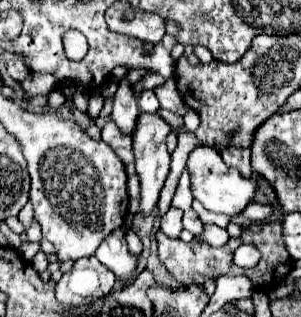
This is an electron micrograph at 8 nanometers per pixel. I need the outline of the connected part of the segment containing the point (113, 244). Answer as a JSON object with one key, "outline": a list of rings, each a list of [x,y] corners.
{"outline":[[[132,214],[126,216],[126,224],[118,232],[112,232],[110,236],[106,236],[106,240],[102,240],[102,244],[98,246],[98,252],[94,254],[108,270],[116,274],[118,280],[126,284],[134,278],[138,270],[138,260],[140,260],[140,256],[134,256],[128,250],[124,240],[124,232],[130,226],[132,226]]]}

